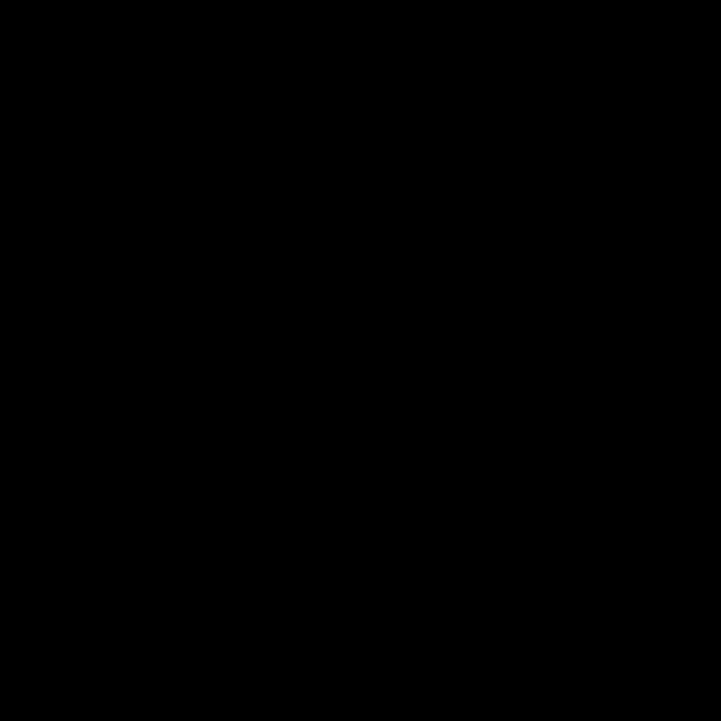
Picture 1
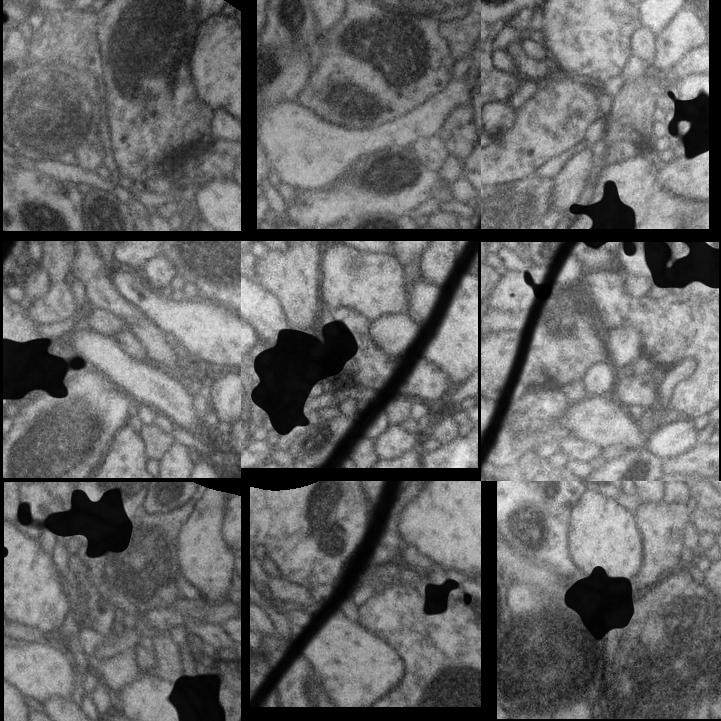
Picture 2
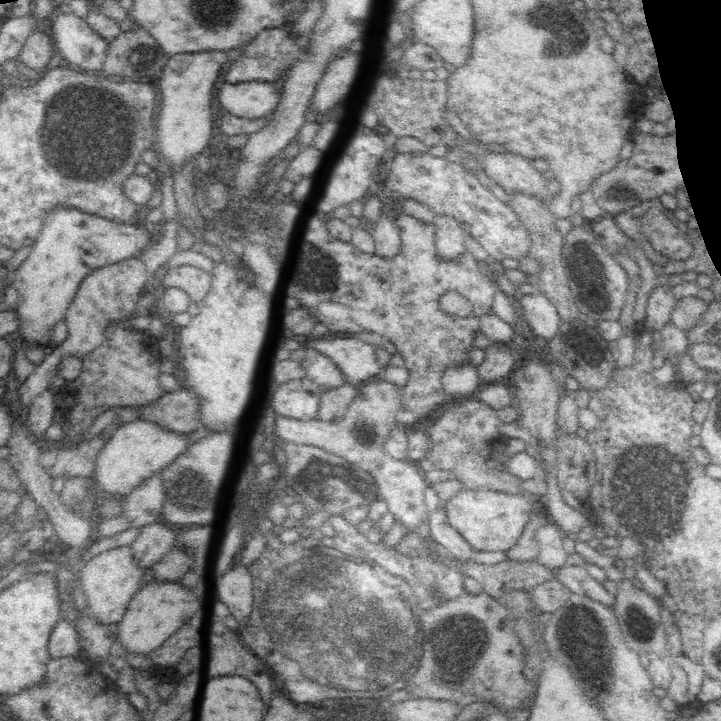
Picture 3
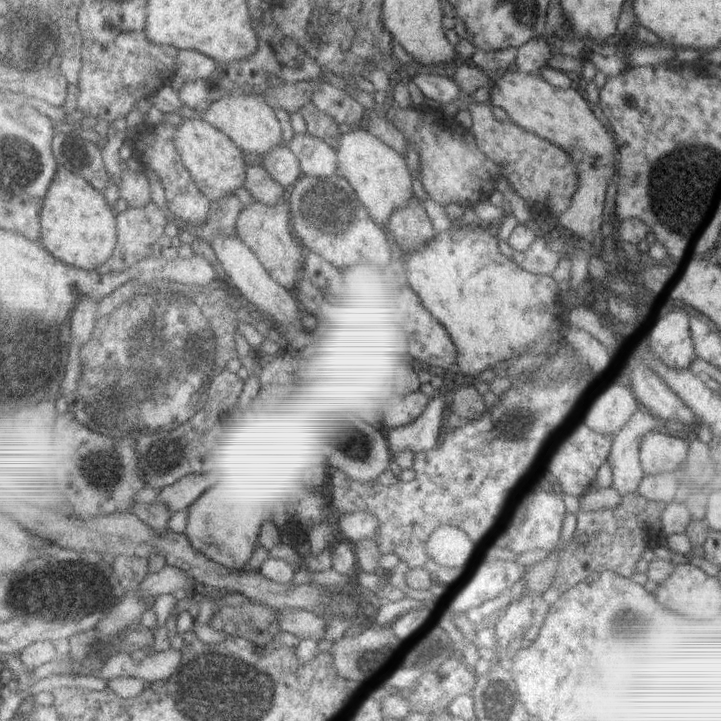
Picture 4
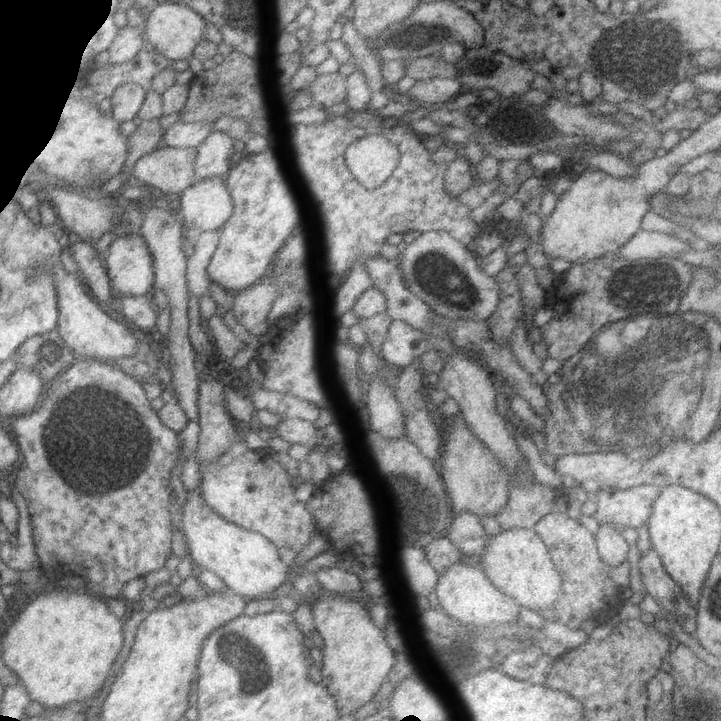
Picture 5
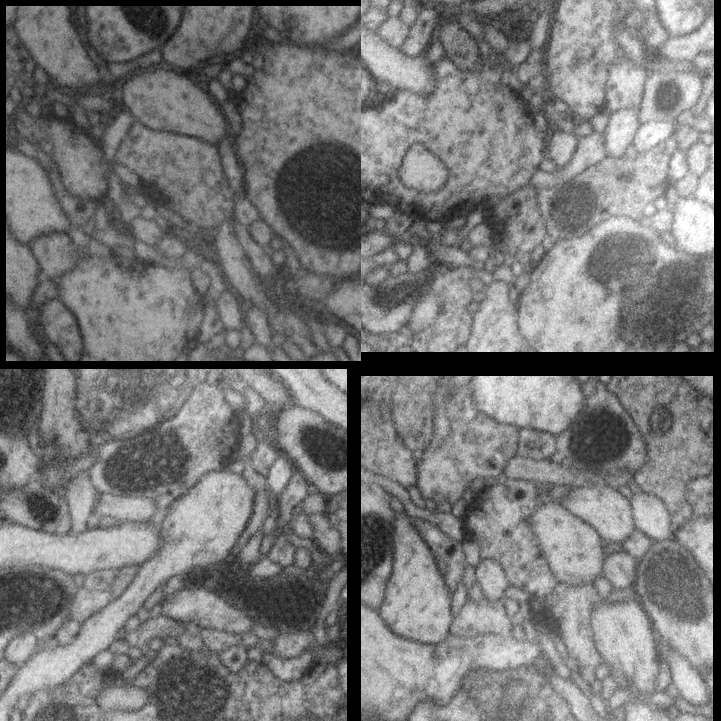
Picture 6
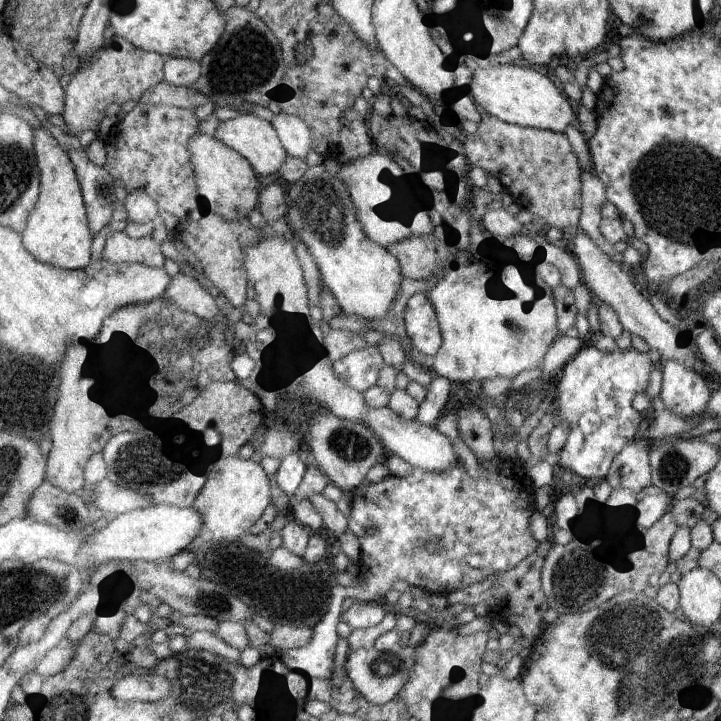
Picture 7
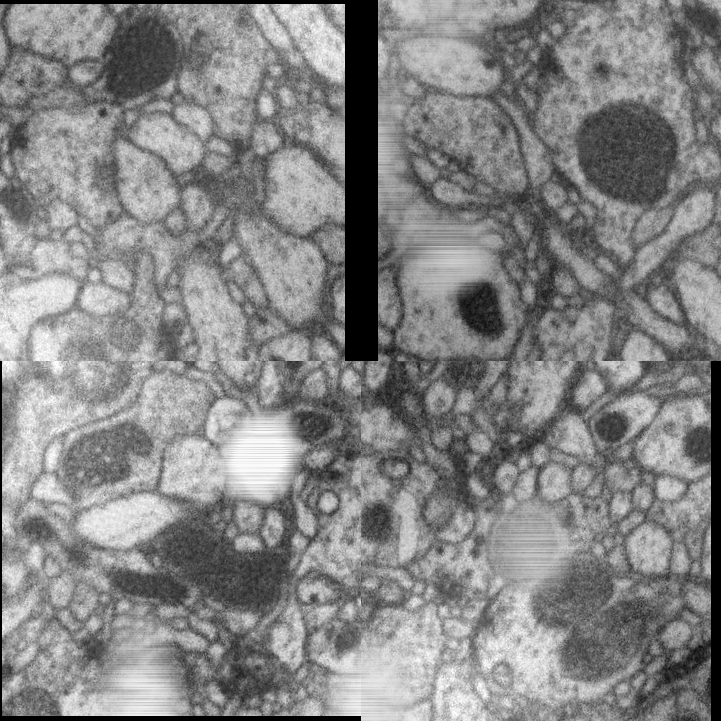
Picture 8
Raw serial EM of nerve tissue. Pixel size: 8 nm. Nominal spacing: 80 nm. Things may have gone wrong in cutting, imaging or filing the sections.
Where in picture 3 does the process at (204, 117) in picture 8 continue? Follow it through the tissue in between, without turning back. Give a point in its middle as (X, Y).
(143, 506)

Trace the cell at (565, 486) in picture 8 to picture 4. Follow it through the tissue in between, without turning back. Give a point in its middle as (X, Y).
(627, 471)

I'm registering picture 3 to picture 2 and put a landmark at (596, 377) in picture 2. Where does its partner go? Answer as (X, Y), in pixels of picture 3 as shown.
(492, 392)

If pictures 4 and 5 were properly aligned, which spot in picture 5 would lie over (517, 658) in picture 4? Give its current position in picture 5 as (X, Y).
(299, 15)

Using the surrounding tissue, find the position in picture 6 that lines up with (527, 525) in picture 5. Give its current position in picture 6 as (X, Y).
(566, 580)

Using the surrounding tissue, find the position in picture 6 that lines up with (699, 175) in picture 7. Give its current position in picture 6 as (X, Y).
(344, 180)

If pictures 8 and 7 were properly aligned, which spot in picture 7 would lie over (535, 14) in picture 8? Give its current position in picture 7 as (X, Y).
(600, 50)

